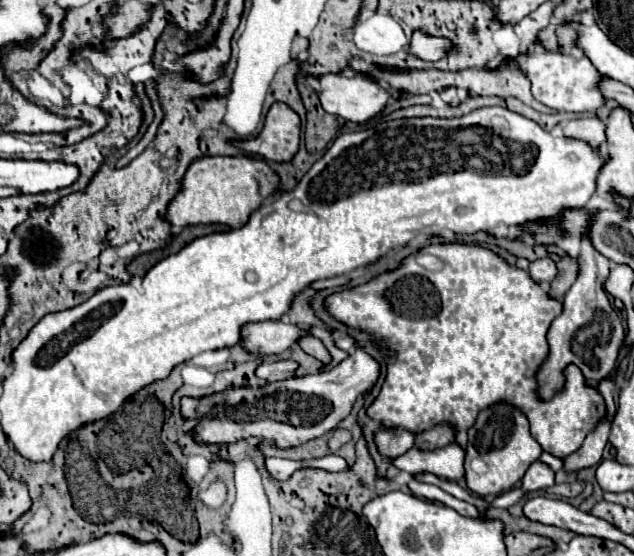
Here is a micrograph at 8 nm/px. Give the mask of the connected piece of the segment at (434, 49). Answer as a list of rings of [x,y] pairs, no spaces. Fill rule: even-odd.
[[[416,31],[416,35],[412,35],[412,39],[410,39],[410,51],[412,51],[412,55],[416,55],[416,57],[420,57],[424,61],[438,61],[450,49],[452,49],[452,45],[450,45],[448,39],[424,35],[422,31]]]

